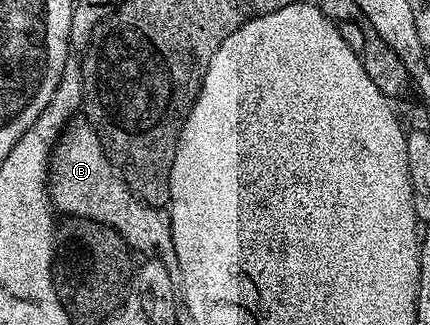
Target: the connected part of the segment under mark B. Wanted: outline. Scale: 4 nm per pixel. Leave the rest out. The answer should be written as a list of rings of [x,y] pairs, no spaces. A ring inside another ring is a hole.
[[[76,117],[71,120],[70,126],[60,137],[60,142],[52,150],[50,160],[50,174],[48,176],[48,189],[50,198],[57,212],[65,211],[63,214],[77,219],[93,219],[96,223],[105,223],[112,227],[128,244],[133,252],[136,251],[161,251],[168,257],[172,255],[172,221],[161,208],[150,207],[141,203],[132,194],[127,185],[120,180],[116,170],[110,165],[106,153],[102,149],[102,141],[98,133],[92,128],[87,118]]]

